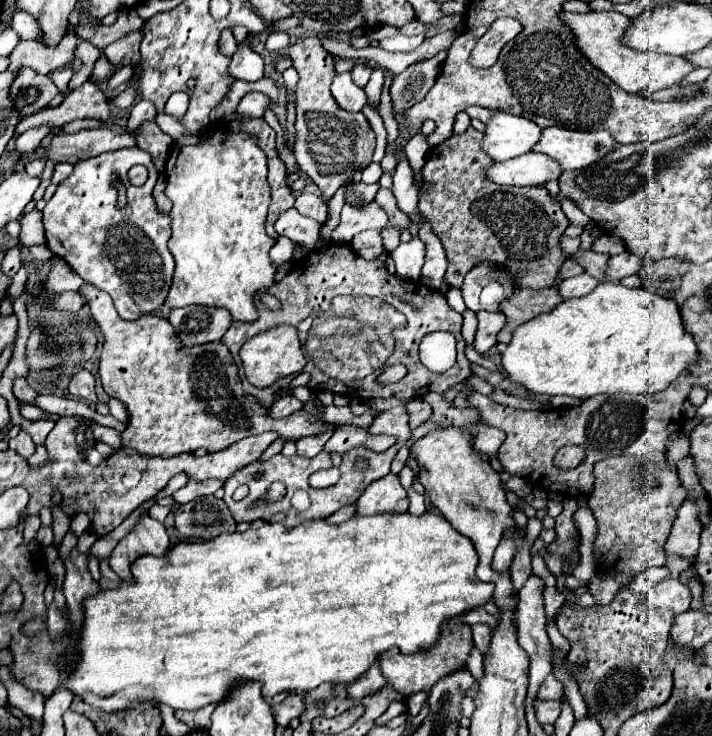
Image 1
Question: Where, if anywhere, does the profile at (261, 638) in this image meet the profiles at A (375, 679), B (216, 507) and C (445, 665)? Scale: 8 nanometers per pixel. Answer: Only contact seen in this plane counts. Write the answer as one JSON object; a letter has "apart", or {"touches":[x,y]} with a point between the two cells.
{"A":{"touches":[362,674]},"B":{"touches":[210,539]},"C":{"touches":[422,650]}}

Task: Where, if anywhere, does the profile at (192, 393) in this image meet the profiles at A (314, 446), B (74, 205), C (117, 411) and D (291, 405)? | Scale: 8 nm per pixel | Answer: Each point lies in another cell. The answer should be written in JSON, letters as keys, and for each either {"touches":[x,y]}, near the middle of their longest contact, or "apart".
{"A":{"touches":[311,435]},"B":{"touches":[113,303]},"C":{"touches":[125,408]},"D":{"touches":[283,417]}}

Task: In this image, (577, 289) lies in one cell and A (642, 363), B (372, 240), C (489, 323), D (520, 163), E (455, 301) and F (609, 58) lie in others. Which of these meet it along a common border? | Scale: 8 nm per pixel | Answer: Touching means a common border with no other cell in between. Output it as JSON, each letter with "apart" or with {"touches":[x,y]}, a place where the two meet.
{"A":{"touches":[583,295]},"B":"apart","C":"apart","D":"apart","E":"apart","F":"apart"}

